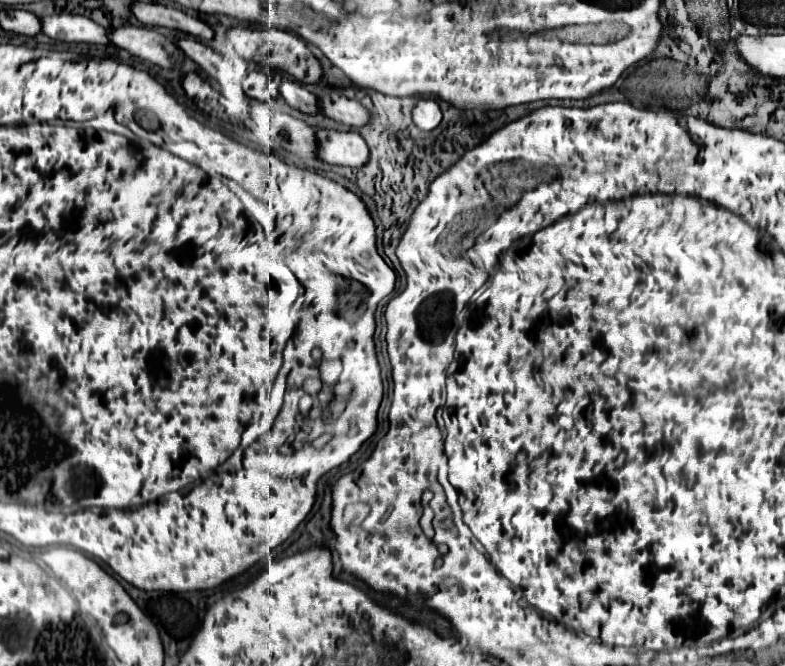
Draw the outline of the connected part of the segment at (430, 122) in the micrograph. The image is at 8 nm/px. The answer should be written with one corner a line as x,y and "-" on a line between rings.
419,99
413,107
413,123
421,131
433,131
443,119
443,113
439,109
439,103
435,99

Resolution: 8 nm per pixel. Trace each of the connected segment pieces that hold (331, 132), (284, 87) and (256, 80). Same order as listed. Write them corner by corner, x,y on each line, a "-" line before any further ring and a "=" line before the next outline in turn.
321,129
317,131
317,157
331,165
347,165
359,167
367,161
369,149
365,139
357,131
337,131
337,129
=
277,75
279,79
279,91
281,97
295,109
303,111
303,113
317,113
319,111
319,101
313,93
309,93
301,83
291,81
291,77
283,77
=
253,71
247,79
245,79
245,93
253,99
263,99
263,101
271,101
279,95
277,85
261,71

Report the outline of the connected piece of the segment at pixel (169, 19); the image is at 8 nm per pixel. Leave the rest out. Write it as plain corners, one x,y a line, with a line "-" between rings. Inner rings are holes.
133,1
131,13
145,25
161,25
203,39
213,37
213,29
207,23
203,23
193,15
187,15
185,11
173,5
163,5
157,1

